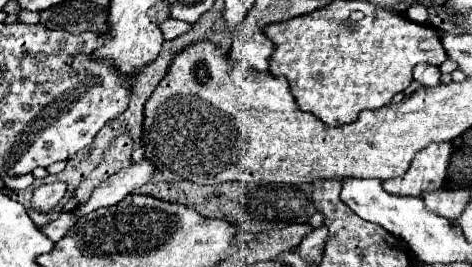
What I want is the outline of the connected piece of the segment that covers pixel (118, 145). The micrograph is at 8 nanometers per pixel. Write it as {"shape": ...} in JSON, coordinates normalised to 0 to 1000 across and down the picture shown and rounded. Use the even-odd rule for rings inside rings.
{"shape":[[[269,502],[252,509],[239,524],[239,539],[231,547],[231,562],[222,569],[218,599],[210,607],[210,622],[193,644],[193,659],[159,712],[159,742],[167,749],[167,764],[184,757],[184,742],[193,734],[193,719],[231,659],[239,659],[244,644],[261,637],[261,622],[278,614],[278,562],[282,562],[282,524],[269,517]]]}

